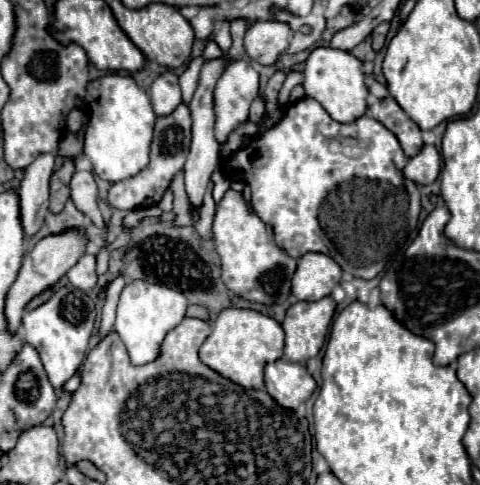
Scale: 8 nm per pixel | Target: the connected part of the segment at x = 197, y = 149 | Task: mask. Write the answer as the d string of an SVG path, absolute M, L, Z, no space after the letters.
M217 58L217 60L209 60L203 64L201 74L199 74L199 84L197 90L193 94L193 100L189 104L191 110L191 118L193 118L193 142L191 142L191 152L187 156L185 162L185 190L189 196L189 204L191 204L191 218L199 220L199 208L203 206L203 196L207 190L207 184L211 180L211 174L215 172L215 168L219 166L219 144L213 136L213 126L215 126L215 112L213 112L213 88L219 80L219 76L223 74L227 66L225 58Z

